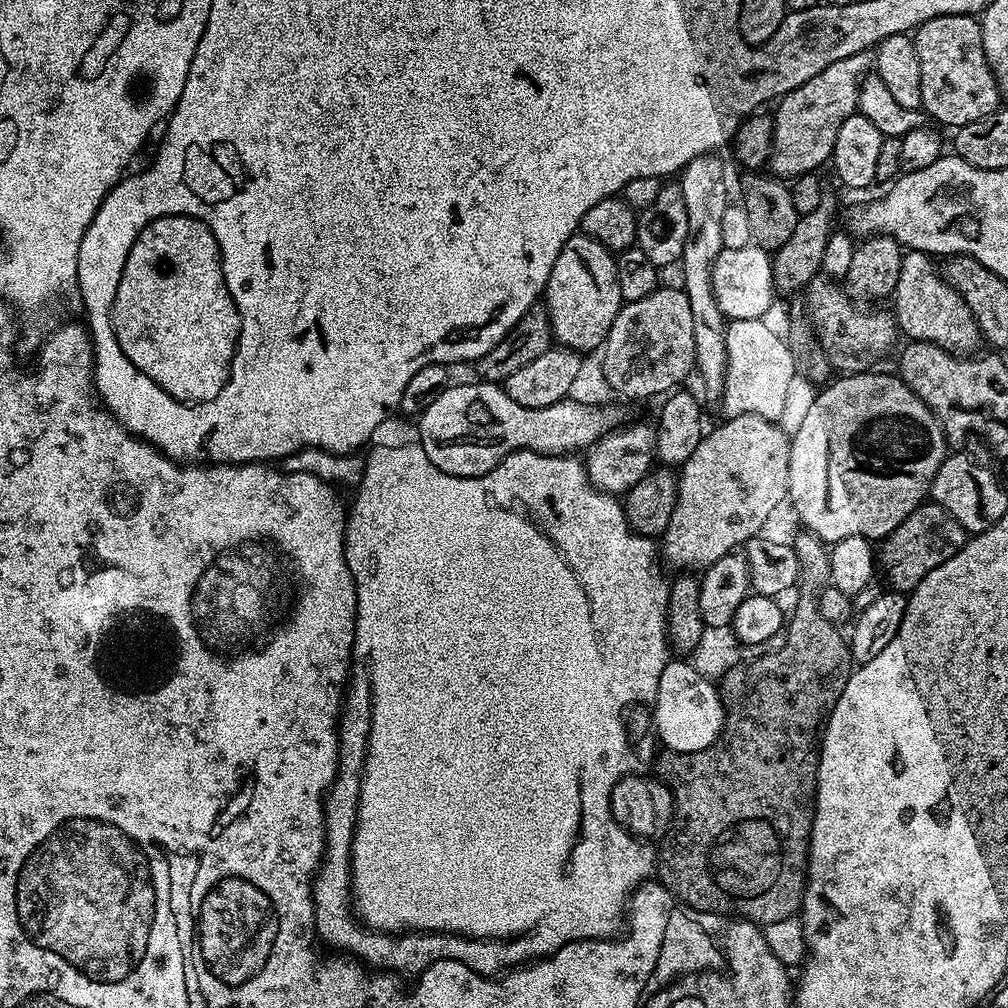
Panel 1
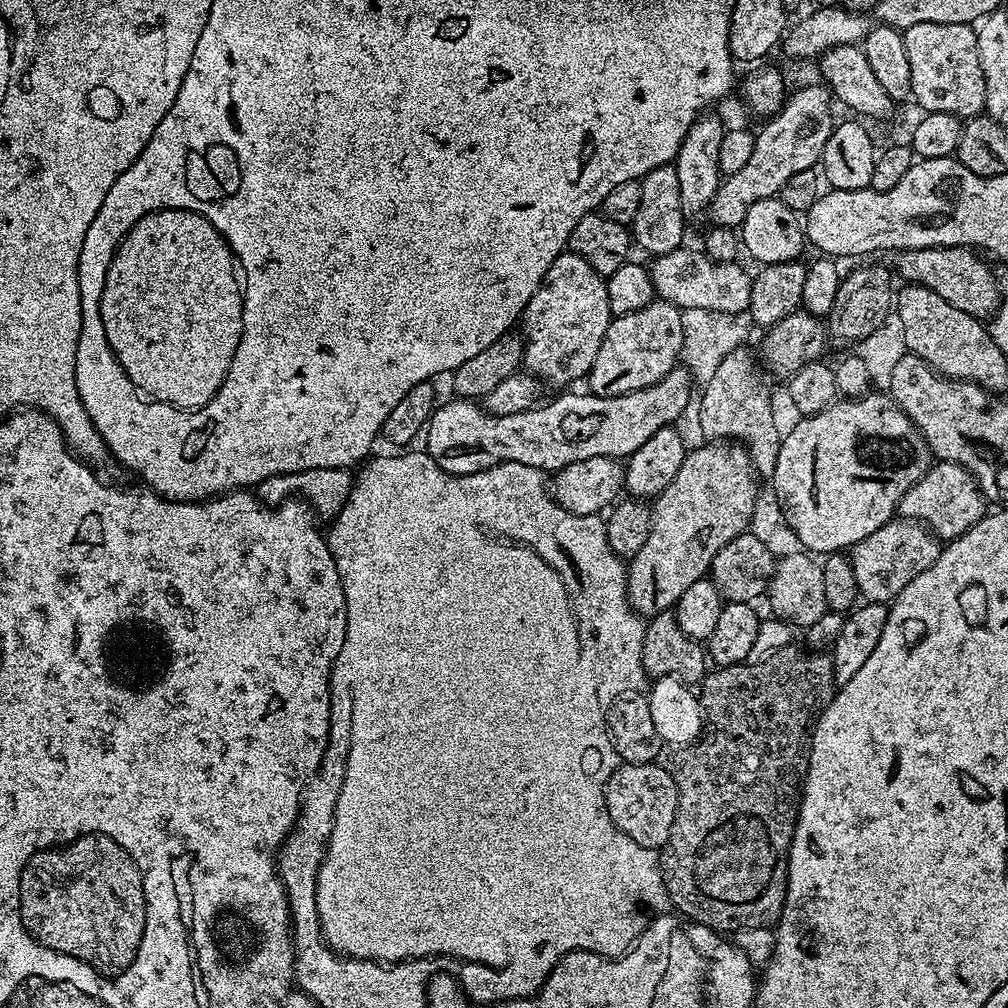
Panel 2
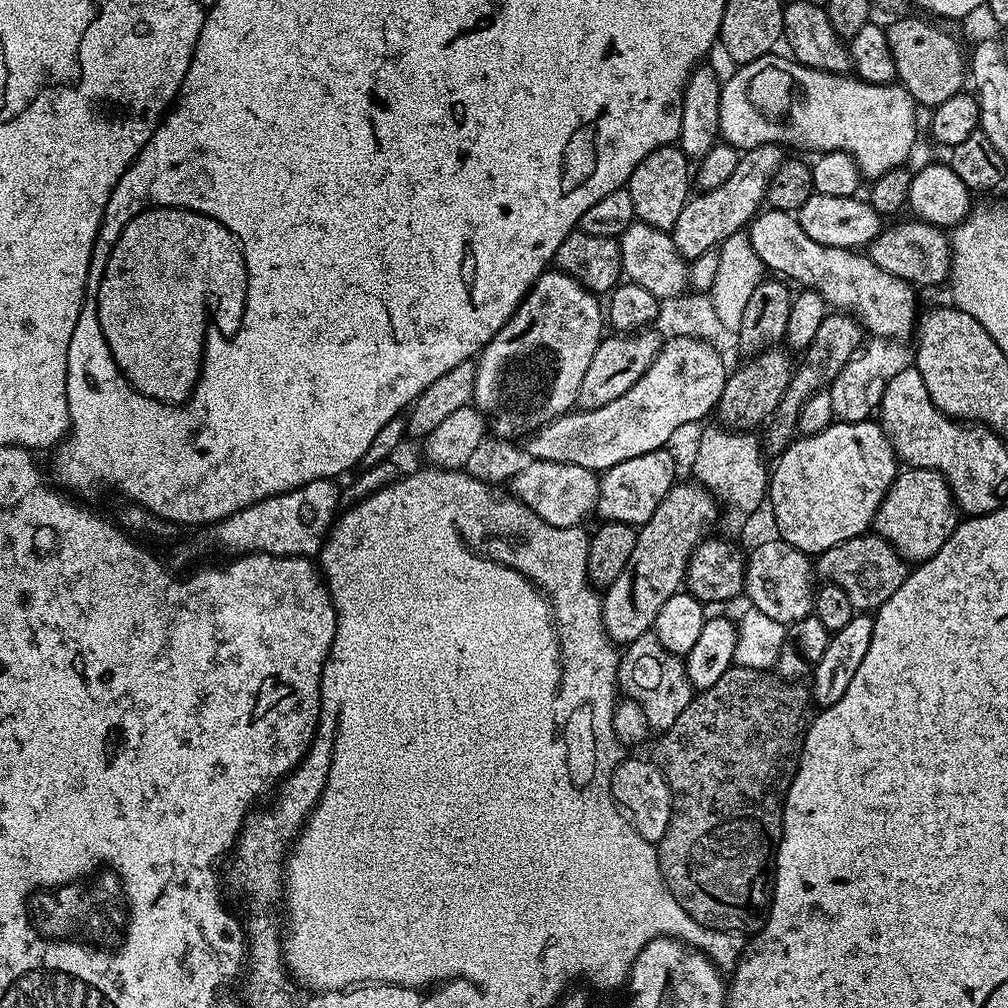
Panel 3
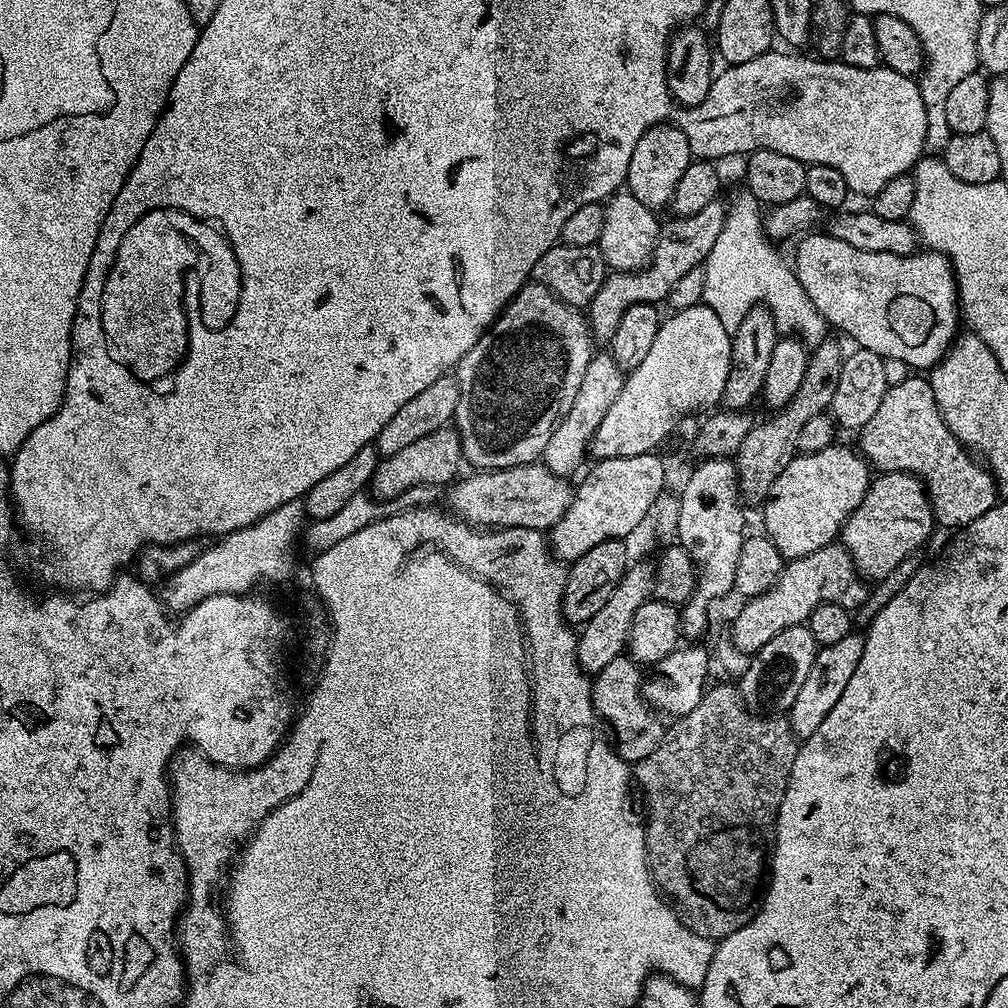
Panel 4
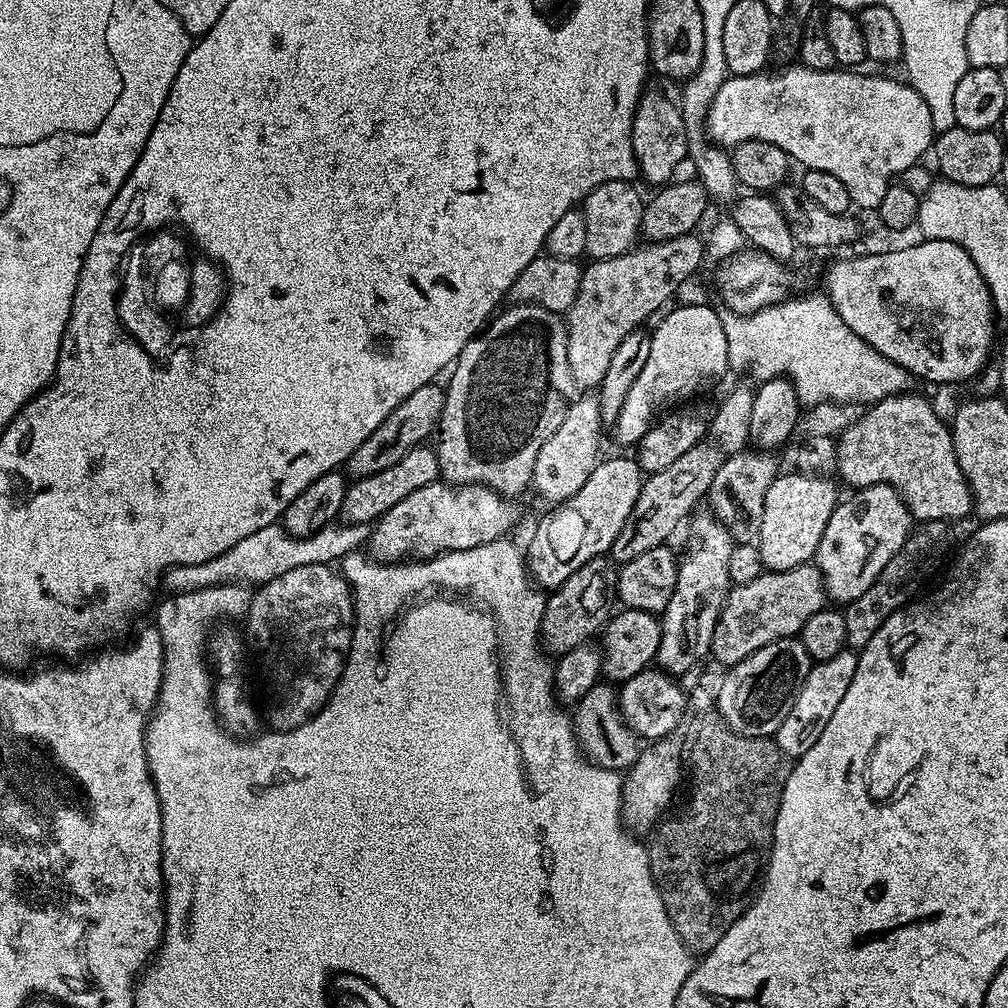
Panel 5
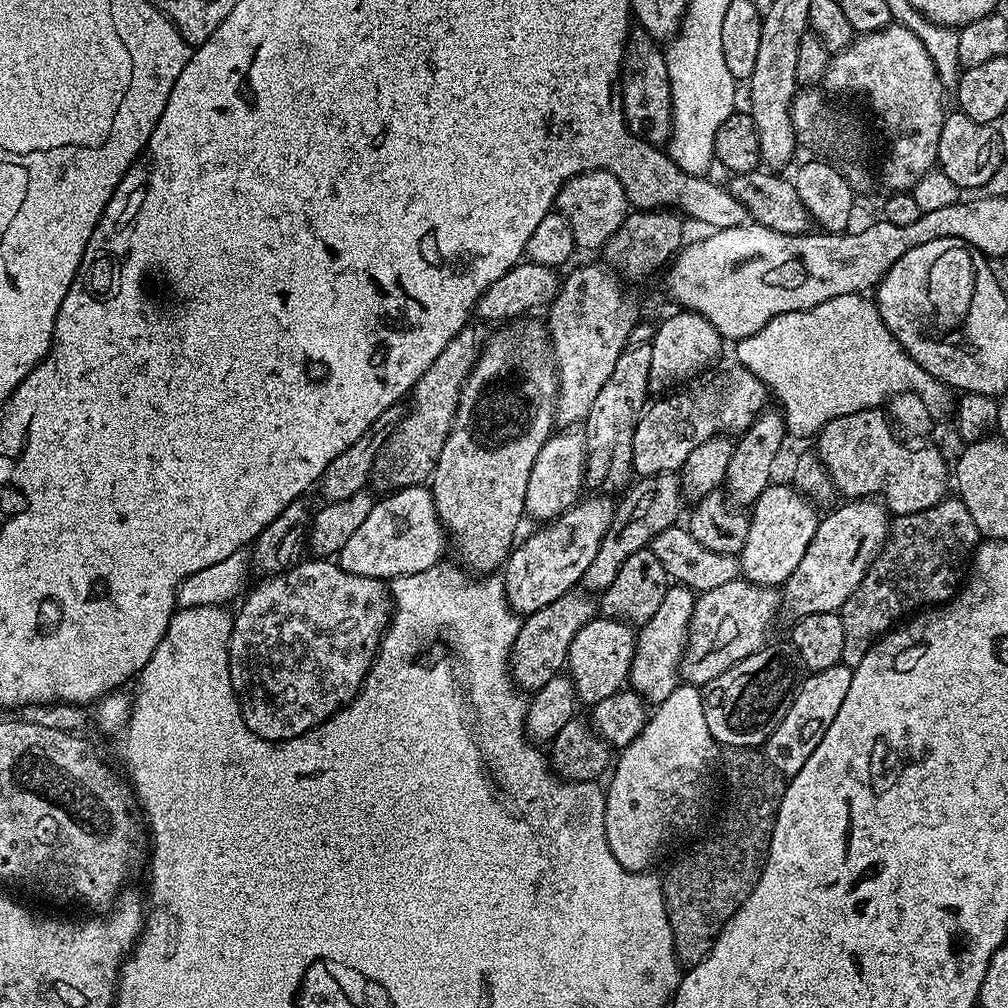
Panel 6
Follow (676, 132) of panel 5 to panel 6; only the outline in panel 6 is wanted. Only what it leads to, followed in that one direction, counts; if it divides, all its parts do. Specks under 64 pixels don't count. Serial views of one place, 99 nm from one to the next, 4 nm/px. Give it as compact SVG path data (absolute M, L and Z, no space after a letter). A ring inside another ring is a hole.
M636 26L629 31L628 40L624 43L624 60L620 64L620 83L618 85L620 94L620 105L624 111L624 125L628 127L628 131L633 136L638 137L639 140L645 140L647 144L654 144L657 146L664 146L668 143L668 137L672 135L672 95L670 94L670 74L666 66L666 52L657 41L652 39L652 35L645 30L645 28Z

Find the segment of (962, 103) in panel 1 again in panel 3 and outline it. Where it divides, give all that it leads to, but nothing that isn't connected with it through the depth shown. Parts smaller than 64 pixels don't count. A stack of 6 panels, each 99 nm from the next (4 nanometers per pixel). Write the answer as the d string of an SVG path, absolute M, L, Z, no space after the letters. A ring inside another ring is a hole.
M904 16L887 25L886 42L890 42L890 54L894 54L896 80L909 92L917 105L925 104L928 110L937 108L946 98L958 94L966 84L966 52L944 28L931 19L919 20L916 16Z

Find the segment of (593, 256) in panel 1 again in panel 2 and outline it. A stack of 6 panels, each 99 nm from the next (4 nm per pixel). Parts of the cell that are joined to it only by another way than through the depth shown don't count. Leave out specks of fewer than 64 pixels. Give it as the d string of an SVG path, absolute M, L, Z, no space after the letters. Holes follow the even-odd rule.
M570 250L561 252L552 263L544 276L544 283L530 298L522 317L525 339L523 367L537 381L544 383L545 380L560 390L575 385L572 384L575 380L583 381L587 377L613 318L607 284L607 279L600 276L586 258Z

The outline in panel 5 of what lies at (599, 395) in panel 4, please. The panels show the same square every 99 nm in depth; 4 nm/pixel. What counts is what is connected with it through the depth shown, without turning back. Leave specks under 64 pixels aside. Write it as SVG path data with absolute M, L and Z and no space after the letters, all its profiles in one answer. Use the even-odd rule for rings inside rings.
M580 394L573 399L566 410L566 418L562 418L562 426L546 438L542 450L538 450L538 458L534 462L534 474L531 487L548 502L569 500L582 486L586 486L586 478L596 469L602 459L600 453L600 431L606 425L600 413L600 402L595 395Z

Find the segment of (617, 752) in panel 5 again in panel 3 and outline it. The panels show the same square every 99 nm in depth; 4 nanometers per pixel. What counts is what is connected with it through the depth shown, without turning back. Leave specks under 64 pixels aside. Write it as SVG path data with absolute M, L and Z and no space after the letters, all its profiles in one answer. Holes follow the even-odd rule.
M655 631L634 638L634 642L630 642L620 652L617 685L627 699L641 705L645 718L648 719L649 729L656 734L663 734L670 726L674 726L678 714L686 710L694 695L688 671L684 668L684 660L666 650L662 642L658 642Z

